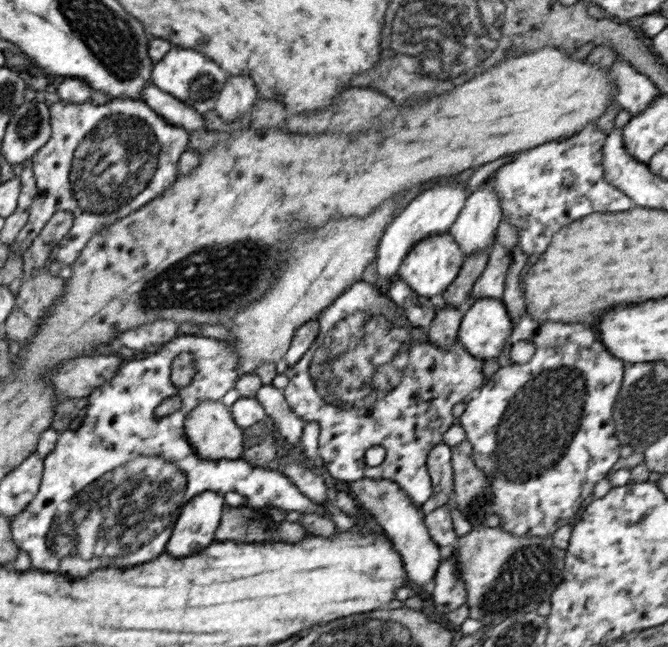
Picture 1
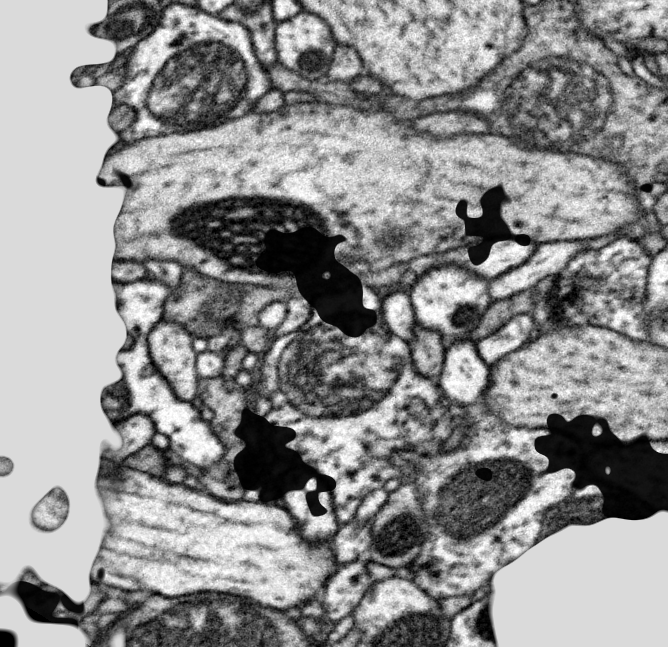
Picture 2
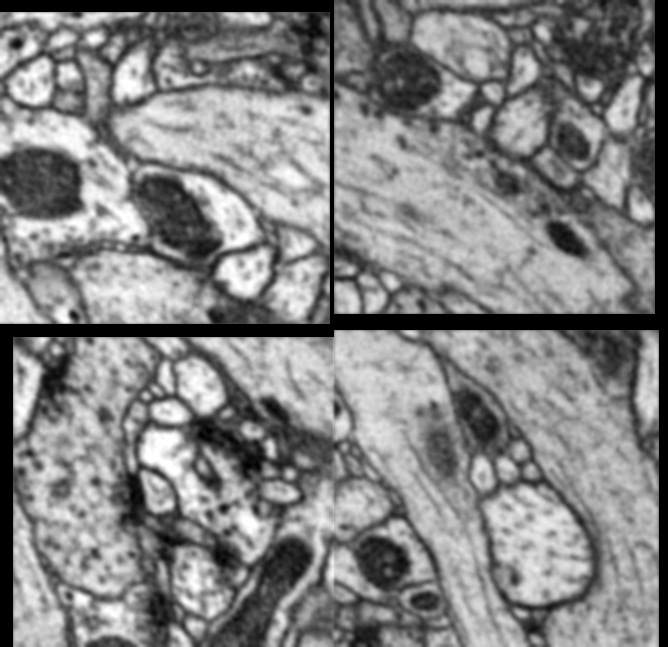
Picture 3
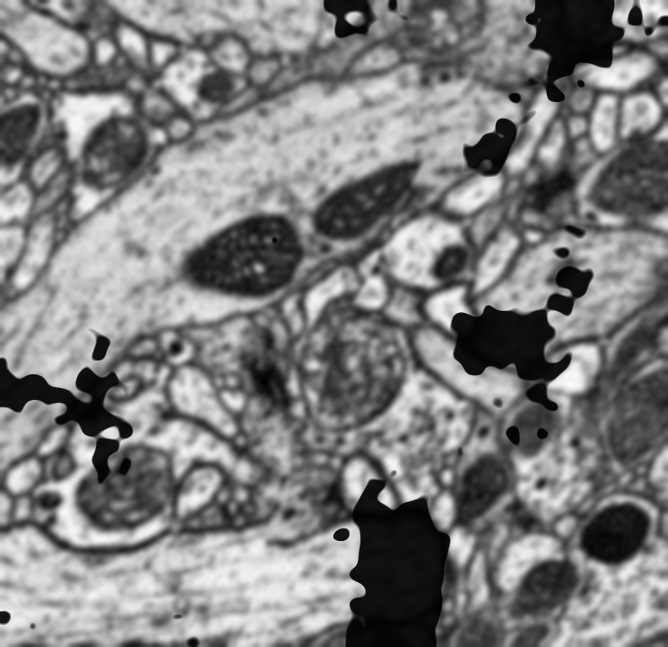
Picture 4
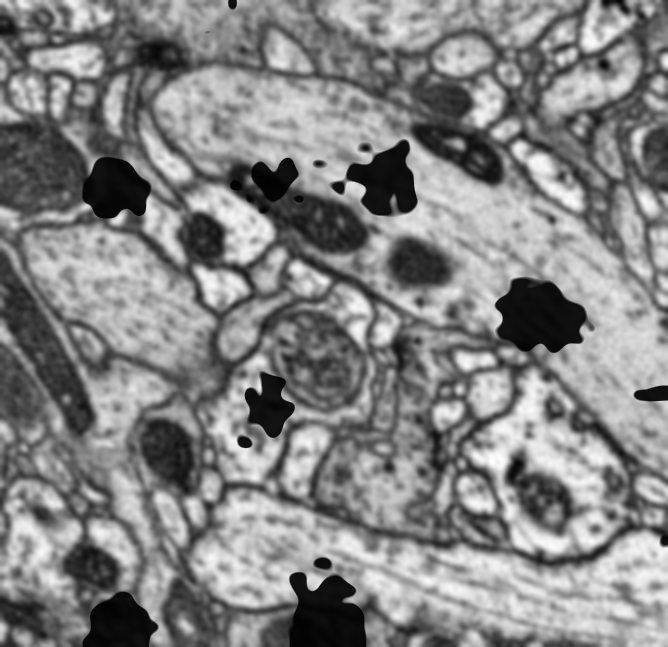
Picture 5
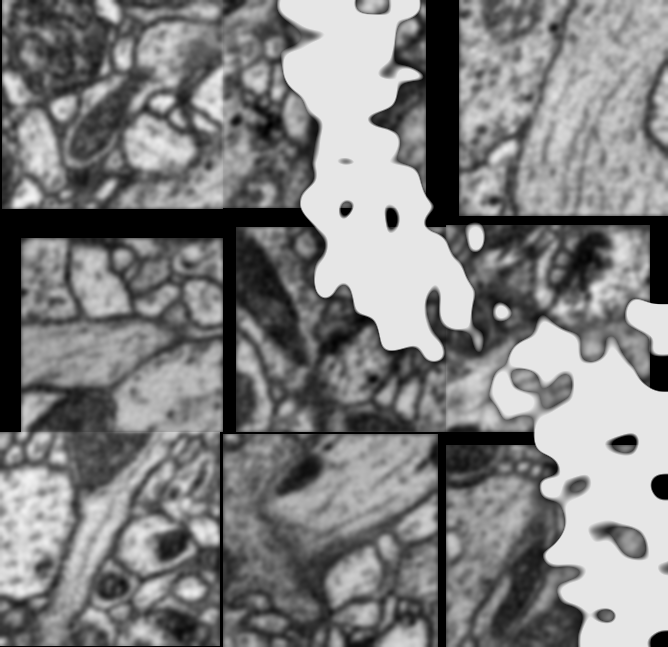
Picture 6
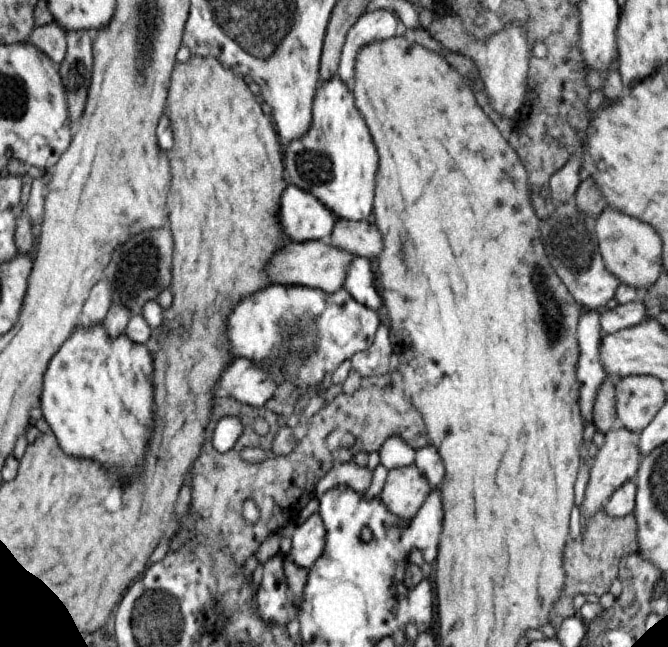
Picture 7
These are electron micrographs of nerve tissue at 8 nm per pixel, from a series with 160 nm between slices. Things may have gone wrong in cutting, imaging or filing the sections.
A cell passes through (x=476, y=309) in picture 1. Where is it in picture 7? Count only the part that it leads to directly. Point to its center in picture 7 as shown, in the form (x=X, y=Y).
(x=303, y=217)

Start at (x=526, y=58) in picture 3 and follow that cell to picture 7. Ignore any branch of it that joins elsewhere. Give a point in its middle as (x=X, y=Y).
(x=614, y=320)

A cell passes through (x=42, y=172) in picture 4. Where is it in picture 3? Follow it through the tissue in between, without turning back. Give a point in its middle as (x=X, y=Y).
(x=577, y=134)

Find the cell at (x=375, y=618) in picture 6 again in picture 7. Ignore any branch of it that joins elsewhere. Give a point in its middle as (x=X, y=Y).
(x=359, y=479)

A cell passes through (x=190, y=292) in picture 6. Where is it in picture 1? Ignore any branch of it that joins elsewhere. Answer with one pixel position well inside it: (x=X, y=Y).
(x=641, y=136)

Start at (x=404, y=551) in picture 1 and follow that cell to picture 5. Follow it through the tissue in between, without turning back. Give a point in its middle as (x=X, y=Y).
(x=309, y=444)

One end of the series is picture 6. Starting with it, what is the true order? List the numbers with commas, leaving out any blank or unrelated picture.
6, 3, 7, 5, 4, 2, 1

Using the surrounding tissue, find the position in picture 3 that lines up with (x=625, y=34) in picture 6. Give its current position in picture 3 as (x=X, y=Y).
(x=602, y=472)

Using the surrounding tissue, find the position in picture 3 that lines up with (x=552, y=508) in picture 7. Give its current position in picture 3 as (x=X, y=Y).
(x=604, y=273)

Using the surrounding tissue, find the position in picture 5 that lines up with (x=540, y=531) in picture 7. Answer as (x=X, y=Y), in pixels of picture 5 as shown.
(x=626, y=308)

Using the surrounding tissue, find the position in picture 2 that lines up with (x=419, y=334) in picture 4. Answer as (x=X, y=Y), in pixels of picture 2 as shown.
(x=417, y=359)

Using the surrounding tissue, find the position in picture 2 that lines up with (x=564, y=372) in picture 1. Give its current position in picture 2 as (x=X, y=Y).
(x=522, y=465)

